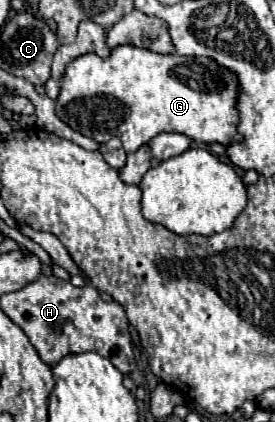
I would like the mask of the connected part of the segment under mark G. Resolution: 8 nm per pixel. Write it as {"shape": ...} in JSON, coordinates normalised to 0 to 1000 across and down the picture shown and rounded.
{"shape":[[[433,107],[396,140],[316,126],[244,154],[207,235],[207,273],[258,306],[382,339],[404,325],[447,334],[462,363],[498,358],[578,315],[658,315],[716,339],[847,344],[876,334],[862,310],[869,187],[847,168],[760,135],[578,130],[484,107]]]}

